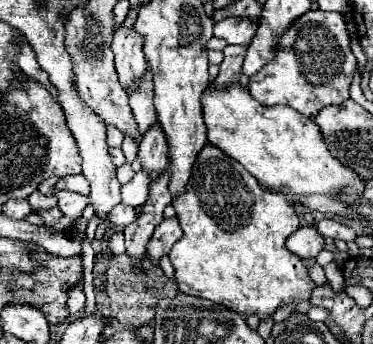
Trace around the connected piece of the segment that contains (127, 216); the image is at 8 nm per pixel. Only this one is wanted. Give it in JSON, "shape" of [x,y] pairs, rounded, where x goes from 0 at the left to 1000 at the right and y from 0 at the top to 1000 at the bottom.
{"shape":[[[311,596],[295,613],[295,642],[306,654],[343,660],[343,654],[354,654],[354,642],[365,642],[365,608],[359,602],[338,602],[338,596]]]}

